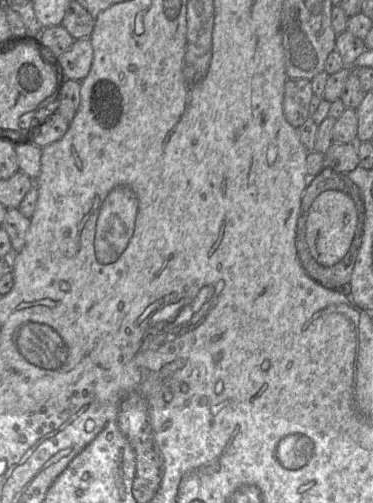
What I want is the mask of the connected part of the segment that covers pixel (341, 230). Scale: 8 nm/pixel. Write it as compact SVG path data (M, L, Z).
M328 190L312 203L306 221L306 241L312 257L323 266L333 266L346 255L357 226L357 211L354 201L345 192Z

